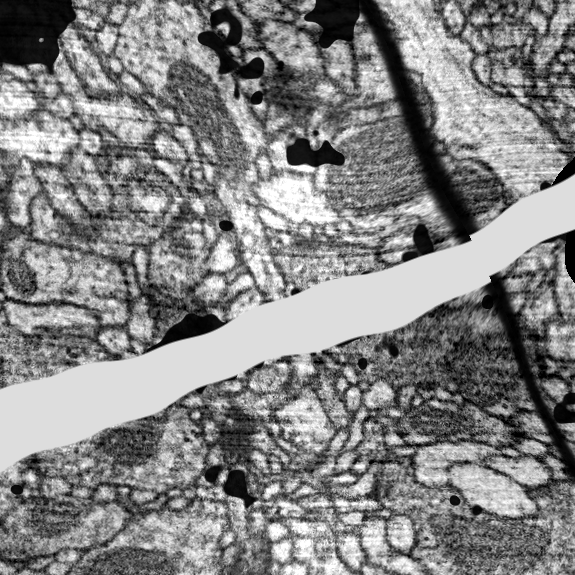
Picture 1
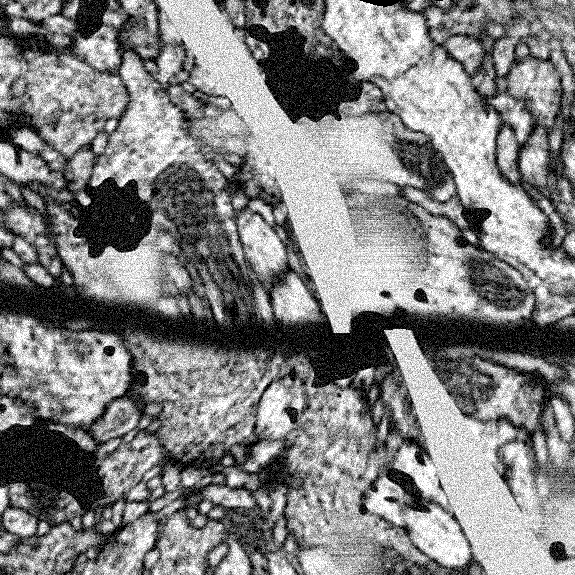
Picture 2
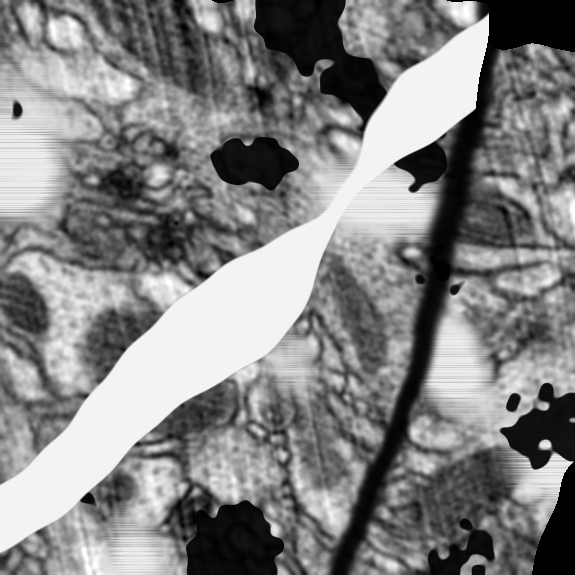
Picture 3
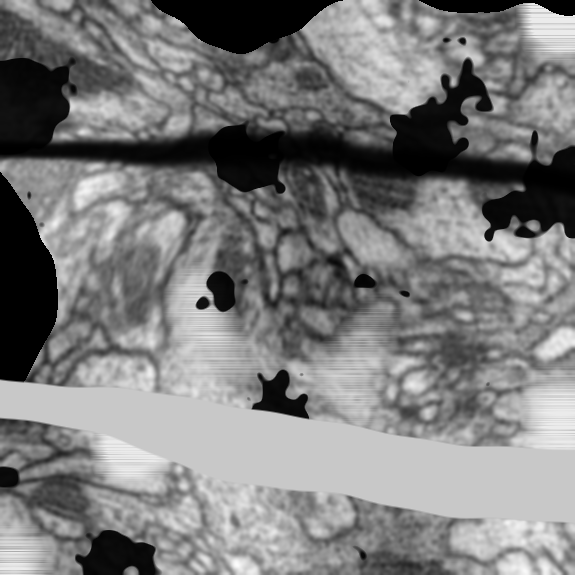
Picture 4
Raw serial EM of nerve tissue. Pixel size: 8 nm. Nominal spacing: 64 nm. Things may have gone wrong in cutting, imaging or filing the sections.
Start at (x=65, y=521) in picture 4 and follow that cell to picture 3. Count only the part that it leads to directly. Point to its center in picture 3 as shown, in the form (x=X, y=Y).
(x=520, y=192)

